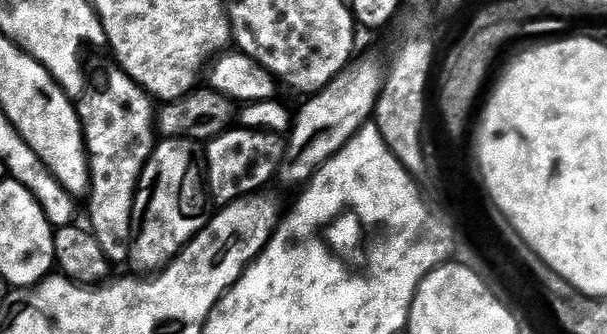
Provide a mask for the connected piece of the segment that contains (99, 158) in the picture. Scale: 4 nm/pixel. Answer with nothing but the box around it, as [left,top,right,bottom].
[76,66,159,265]

